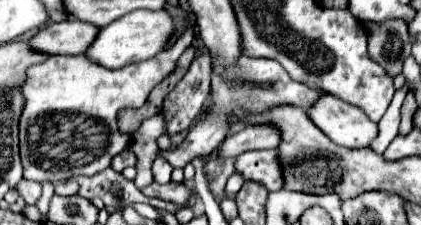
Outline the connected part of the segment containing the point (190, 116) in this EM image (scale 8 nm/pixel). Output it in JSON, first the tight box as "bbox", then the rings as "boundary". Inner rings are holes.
{"bbox":[164,54,210,134],"boundary":[[[202,54],[192,60],[186,76],[164,102],[164,112],[168,118],[168,134],[182,132],[192,126],[204,108],[210,92],[210,58]]]}

